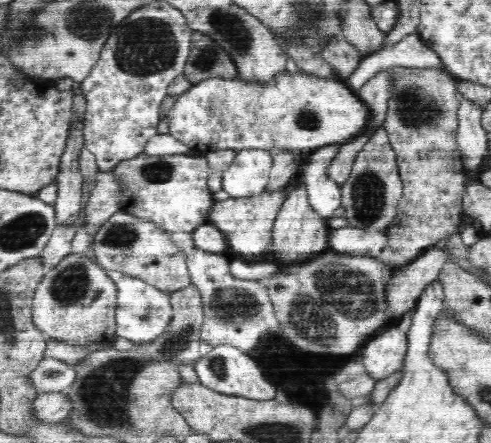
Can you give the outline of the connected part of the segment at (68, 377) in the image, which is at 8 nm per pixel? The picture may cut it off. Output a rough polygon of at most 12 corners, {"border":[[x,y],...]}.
{"border":[[43,358],[30,373],[37,393],[66,392],[75,368]]}

